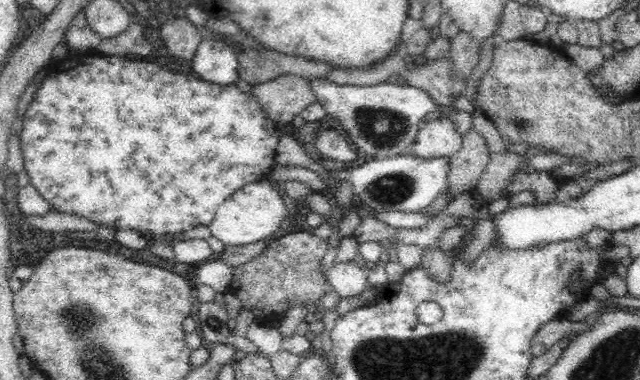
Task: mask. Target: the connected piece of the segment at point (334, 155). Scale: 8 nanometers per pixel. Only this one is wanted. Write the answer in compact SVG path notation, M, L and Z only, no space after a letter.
M338 129L319 131L314 147L319 153L320 161L328 159L340 163L355 162L360 152L350 149L346 138L347 136L341 135Z

